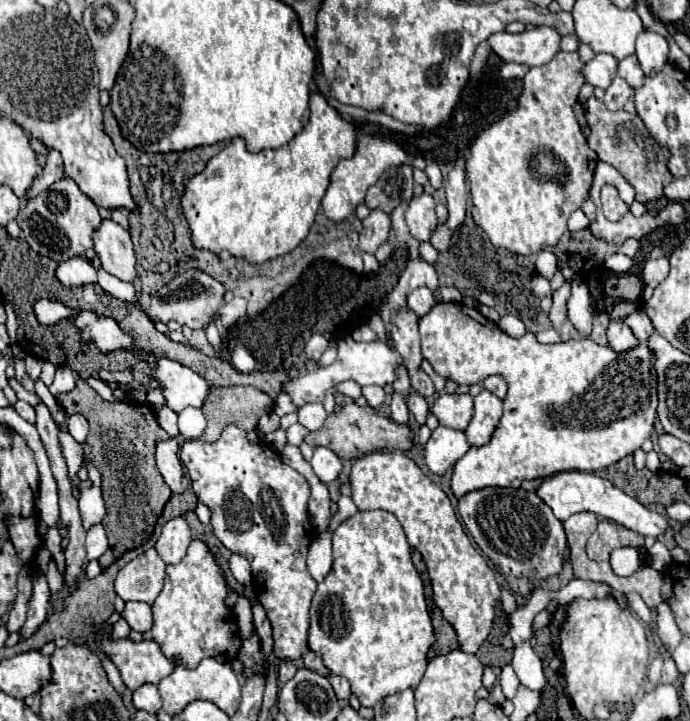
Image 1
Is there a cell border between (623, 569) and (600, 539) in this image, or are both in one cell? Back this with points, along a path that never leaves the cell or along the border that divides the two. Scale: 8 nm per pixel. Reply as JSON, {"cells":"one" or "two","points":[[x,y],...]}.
{"cells":"two","points":[[609,561],[610,553],[612,553],[612,551],[616,549],[616,547],[626,546],[631,548],[644,549]]}

